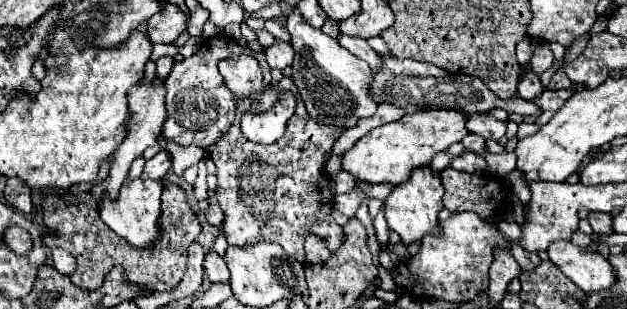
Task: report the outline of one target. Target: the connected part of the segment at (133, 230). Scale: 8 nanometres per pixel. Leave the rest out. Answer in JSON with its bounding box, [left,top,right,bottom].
[100,178,162,248]

